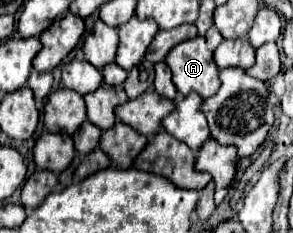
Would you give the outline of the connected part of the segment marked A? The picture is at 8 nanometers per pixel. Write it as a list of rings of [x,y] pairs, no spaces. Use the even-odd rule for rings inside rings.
[[[210,27],[204,37],[188,39],[188,41],[178,43],[176,47],[172,47],[172,49],[168,51],[168,55],[166,55],[164,61],[166,61],[166,65],[168,65],[170,71],[172,71],[172,79],[174,79],[174,83],[176,83],[176,89],[178,89],[182,95],[188,95],[188,93],[196,91],[202,99],[208,99],[208,97],[212,97],[212,95],[218,91],[218,87],[220,87],[218,73],[220,73],[220,71],[218,71],[212,55],[214,55],[214,49],[220,45],[220,41],[222,41],[220,31],[218,31],[216,27]]]

